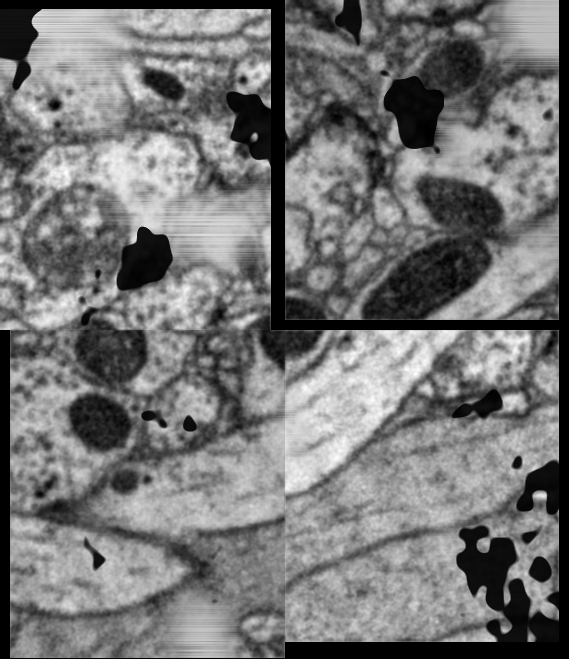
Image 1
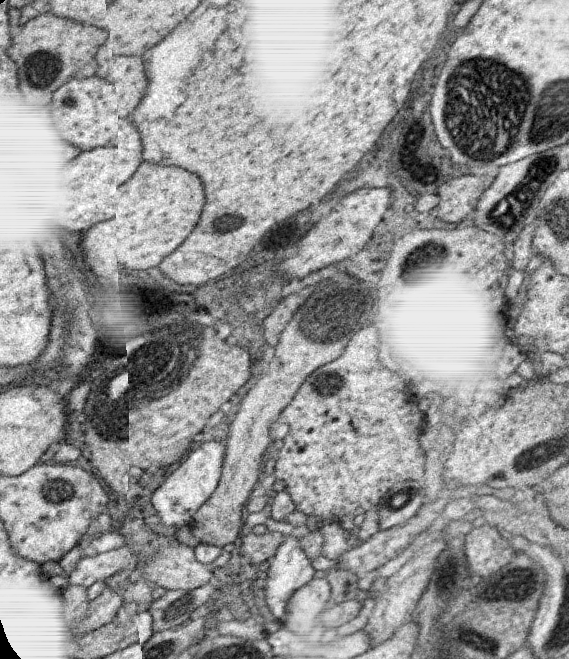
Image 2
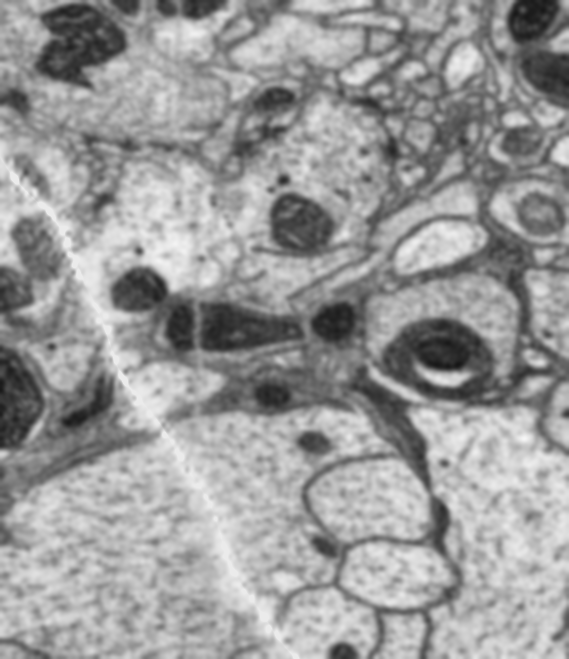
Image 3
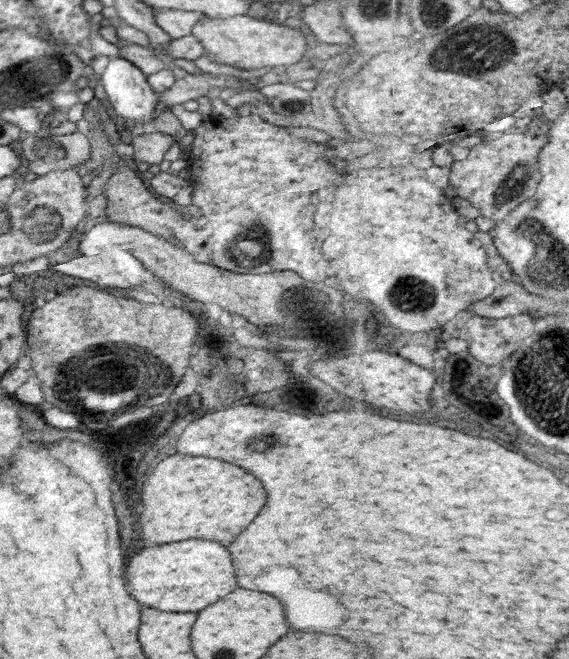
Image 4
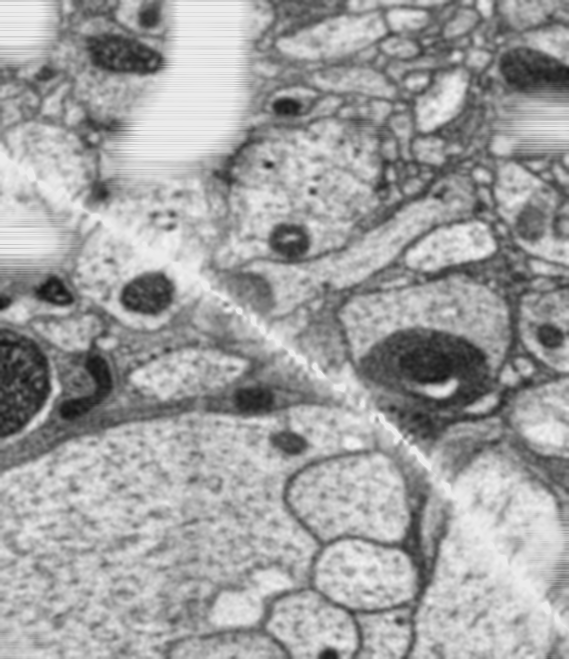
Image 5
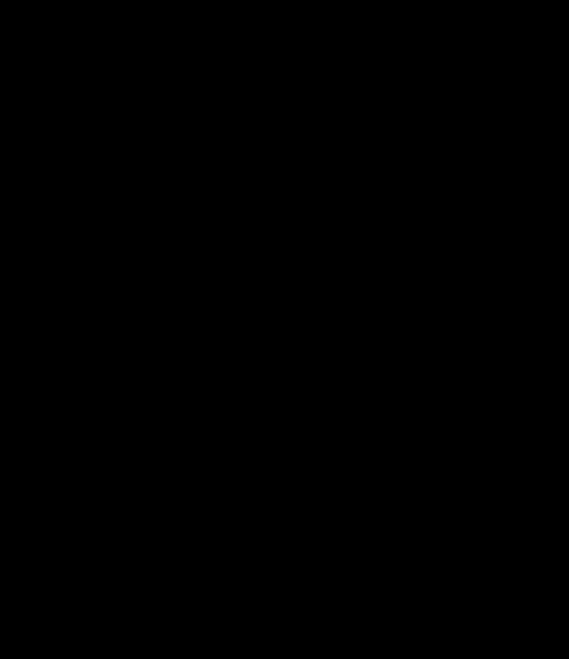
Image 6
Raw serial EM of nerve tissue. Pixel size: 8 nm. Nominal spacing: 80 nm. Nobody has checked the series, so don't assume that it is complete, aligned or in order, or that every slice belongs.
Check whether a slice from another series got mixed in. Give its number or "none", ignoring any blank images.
1

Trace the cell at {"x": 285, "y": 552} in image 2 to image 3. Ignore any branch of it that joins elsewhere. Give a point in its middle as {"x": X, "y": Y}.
{"x": 467, "y": 61}

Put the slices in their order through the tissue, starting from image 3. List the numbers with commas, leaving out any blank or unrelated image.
3, 4, 5, 2

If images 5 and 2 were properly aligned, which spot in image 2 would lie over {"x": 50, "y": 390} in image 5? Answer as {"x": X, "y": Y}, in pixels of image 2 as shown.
{"x": 447, "y": 129}

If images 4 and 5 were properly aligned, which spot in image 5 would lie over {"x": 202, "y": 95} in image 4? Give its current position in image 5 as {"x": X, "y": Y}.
{"x": 376, "y": 95}

